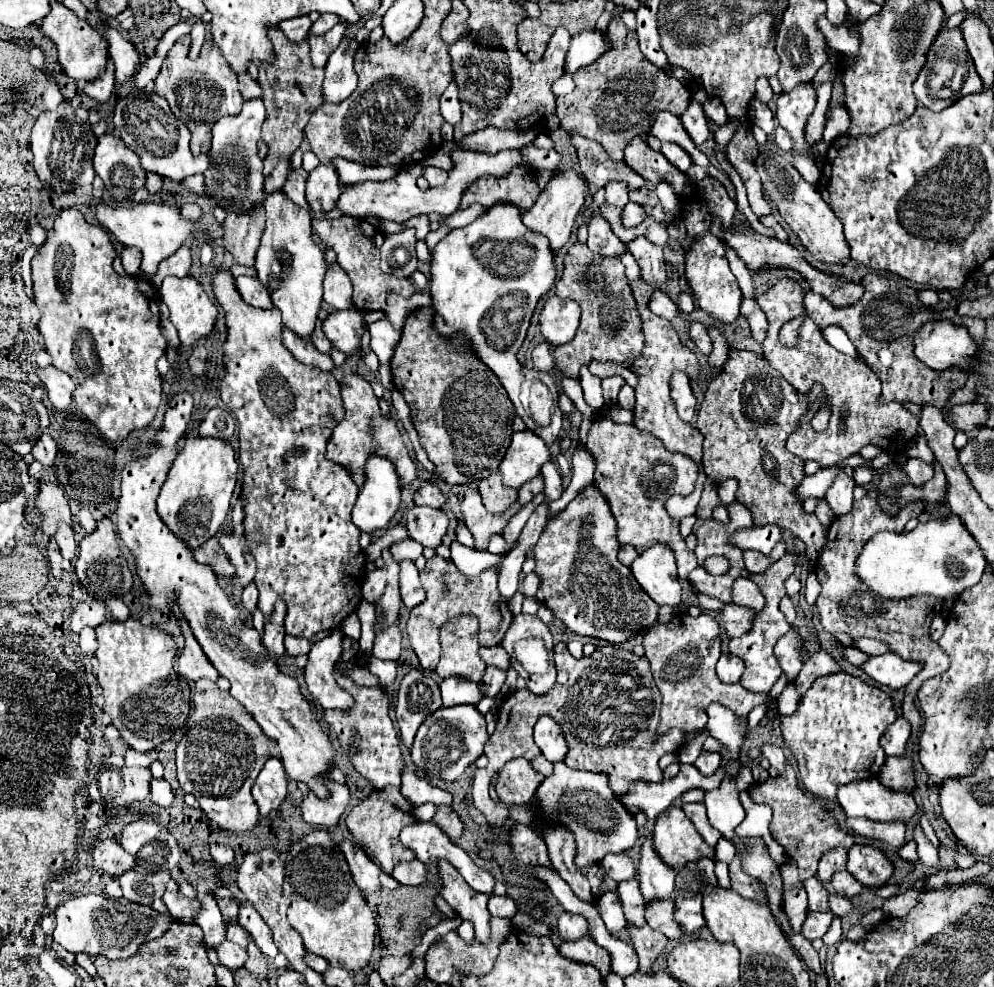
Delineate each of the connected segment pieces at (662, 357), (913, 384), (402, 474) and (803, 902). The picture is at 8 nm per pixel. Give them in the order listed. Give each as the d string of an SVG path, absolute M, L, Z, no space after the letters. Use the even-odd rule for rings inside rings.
M641 277L635 281L629 281L633 297L637 301L637 311L641 315L643 321L643 337L645 337L645 347L643 353L639 353L639 357L635 357L635 361L629 365L629 369L637 375L637 387L635 387L635 407L633 407L633 425L639 427L639 431L647 431L651 435L655 435L657 439L663 441L663 447L667 447L667 451L671 453L681 453L691 457L697 465L701 463L701 455L703 455L702 444L703 435L691 424L681 421L677 417L677 411L673 407L671 395L669 395L669 379L671 373L675 369L685 371L687 375L695 377L699 371L697 359L695 355L681 345L675 329L671 327L671 323L667 319L659 319L655 313L651 313L649 309L649 299L653 295L653 287Z
M869 273L863 277L863 287L865 287L863 299L851 307L841 307L841 309L831 307L831 303L827 299L823 299L821 295L807 291L803 297L803 307L807 311L807 317L813 319L815 325L819 325L821 329L825 329L829 325L839 325L849 335L849 339L857 347L859 355L879 375L879 379L883 383L883 399L887 399L887 403L891 399L895 399L895 401L913 401L917 405L931 403L939 409L945 407L949 395L955 389L961 389L965 385L967 373L963 373L959 369L941 371L941 373L927 369L913 355L913 333L915 333L915 327L921 327L927 321L939 319L939 315L947 313L947 317L949 315L953 317L957 313L953 309L933 313L917 301L915 289L899 285L891 279L879 277L875 273ZM895 341L897 341L899 349L895 349Z
M347 375L345 379L341 379L341 393L343 393L345 417L333 427L333 433L327 443L327 451L325 451L327 459L345 467L349 471L351 479L355 481L355 485L361 489L367 479L365 477L367 475L365 473L367 457L383 455L385 459L391 459L395 463L395 469L399 475L399 485L409 487L411 481L415 479L417 467L405 449L401 431L397 429L397 421L391 415L381 415L381 409L379 409L379 403L377 403L377 397L375 397L371 385L361 375Z
M787 861L781 865L783 877L783 909L795 933L801 933L801 925L807 915L807 891L797 875L797 863Z

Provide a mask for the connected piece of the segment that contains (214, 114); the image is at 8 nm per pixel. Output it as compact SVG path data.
M181 37L175 41L175 45L167 53L163 67L155 79L153 93L165 97L171 107L171 113L177 113L179 119L191 119L191 121L205 123L205 125L187 125L187 129L191 131L191 153L203 155L211 147L211 125L219 117L239 115L243 97L237 89L237 75L235 71L231 71L229 63L223 59L219 47L203 45L199 59L189 57L189 47L191 47L189 37Z

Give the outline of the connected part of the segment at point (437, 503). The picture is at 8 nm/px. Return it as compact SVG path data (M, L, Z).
M425 481L425 483L427 483L427 485L423 485L423 487L415 493L415 497L413 497L415 505L441 507L441 505L445 503L445 495L439 491L439 487L437 487L437 485L431 485L429 481Z

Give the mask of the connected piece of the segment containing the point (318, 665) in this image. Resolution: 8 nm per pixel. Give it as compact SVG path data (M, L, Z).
M339 627L333 631L333 635L311 647L305 681L309 693L321 703L323 709L349 711L353 707L353 697L341 689L333 677L333 661L341 657L341 639L343 631Z

